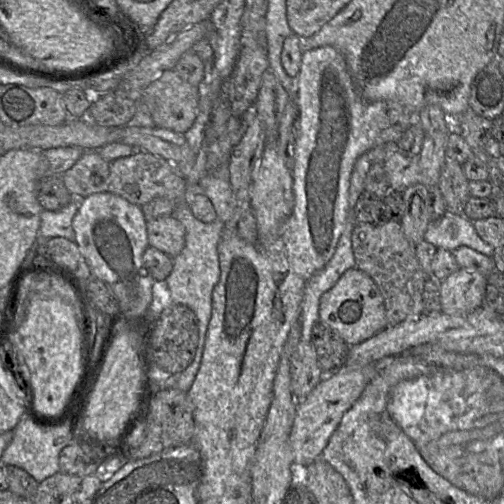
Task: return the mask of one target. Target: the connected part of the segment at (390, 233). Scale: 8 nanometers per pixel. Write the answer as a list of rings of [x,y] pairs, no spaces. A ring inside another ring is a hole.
[[[401,222],[381,225],[356,223],[352,232],[356,267],[366,272],[379,287],[385,302],[388,326],[423,312],[423,290],[427,275],[416,257],[415,246],[405,236]]]

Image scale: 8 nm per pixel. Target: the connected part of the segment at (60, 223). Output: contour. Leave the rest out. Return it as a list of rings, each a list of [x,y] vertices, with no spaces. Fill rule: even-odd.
[[[73,197],[72,200],[60,210],[43,210],[40,214],[39,236],[41,239],[63,237],[75,242],[75,232],[72,220],[77,213],[80,198]]]

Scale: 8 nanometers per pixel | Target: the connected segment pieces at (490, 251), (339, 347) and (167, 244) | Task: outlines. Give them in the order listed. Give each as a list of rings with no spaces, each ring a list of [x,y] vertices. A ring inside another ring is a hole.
[[[449,210],[439,220],[431,220],[425,232],[424,241],[437,249],[454,250],[460,246],[470,247],[482,254],[493,257],[495,249],[476,232],[473,221],[464,214]]]
[[[320,320],[312,328],[311,343],[324,375],[340,369],[345,364],[351,348],[337,332]]]
[[[174,216],[147,221],[148,244],[171,258],[179,255],[185,246],[185,228]]]

